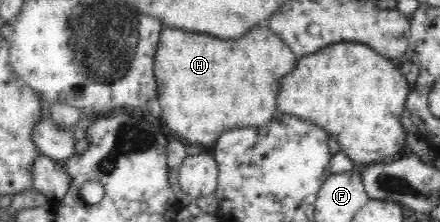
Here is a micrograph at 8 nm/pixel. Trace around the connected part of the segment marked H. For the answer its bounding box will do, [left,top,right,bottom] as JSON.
[154,24,298,147]

